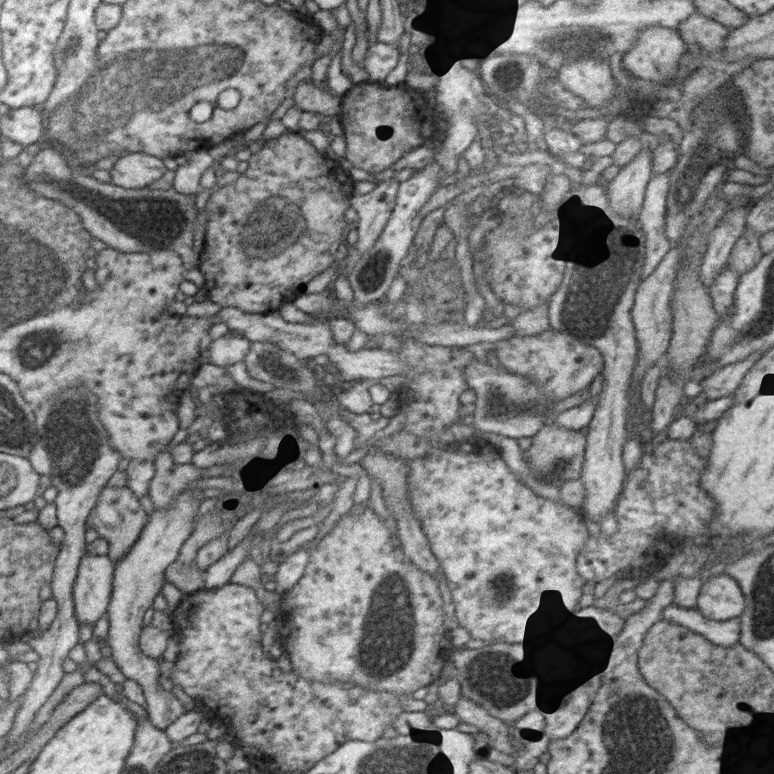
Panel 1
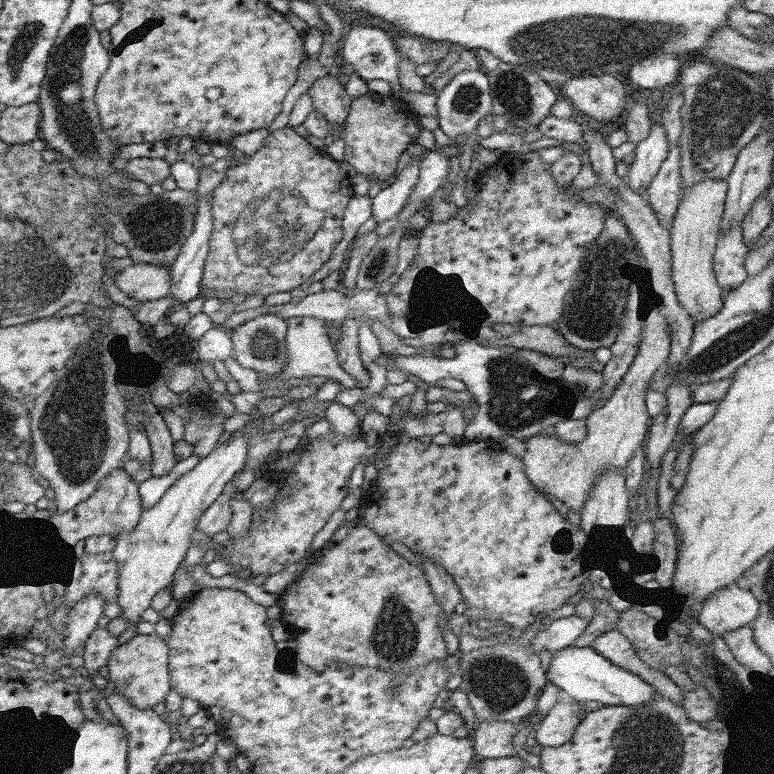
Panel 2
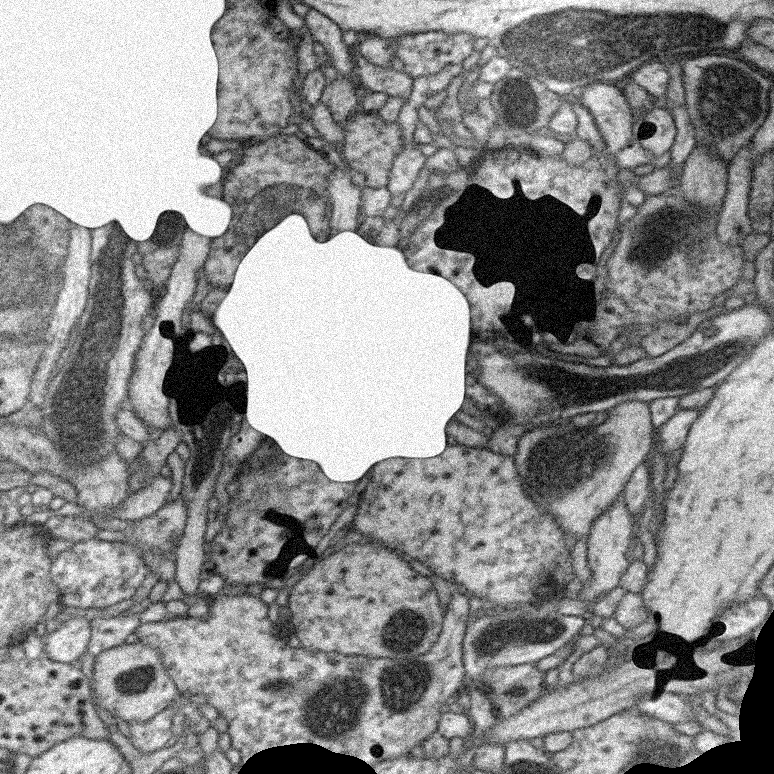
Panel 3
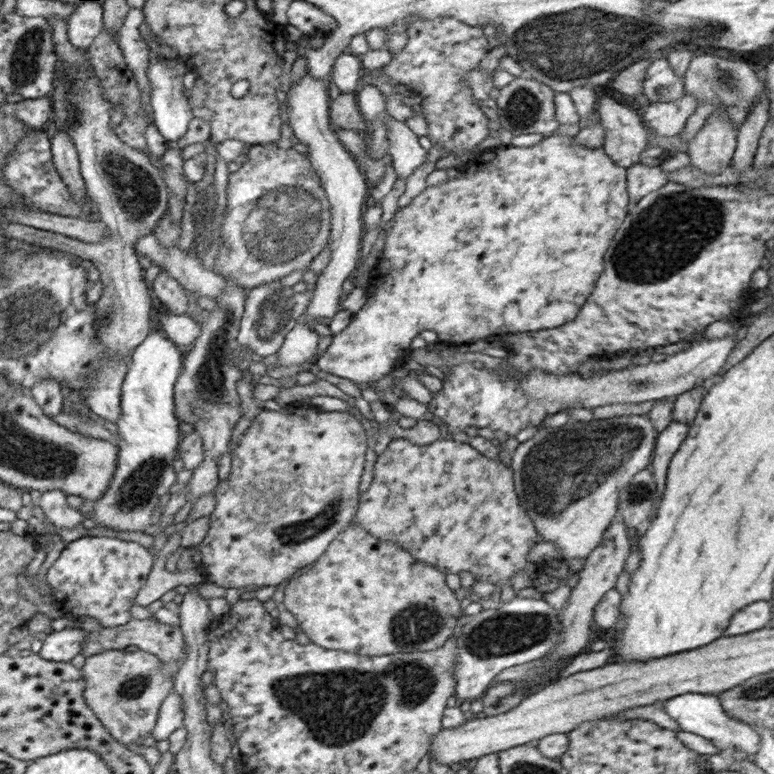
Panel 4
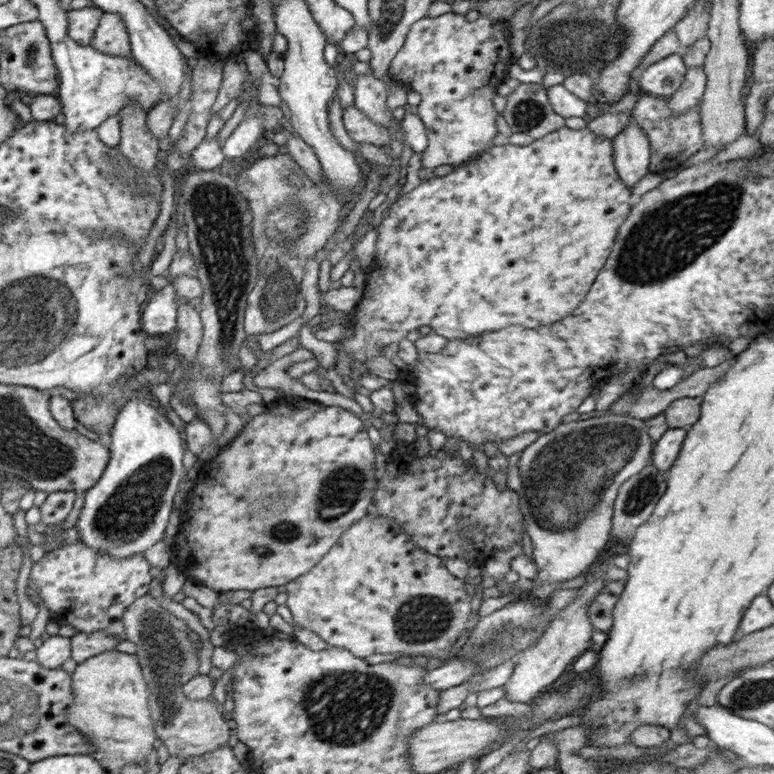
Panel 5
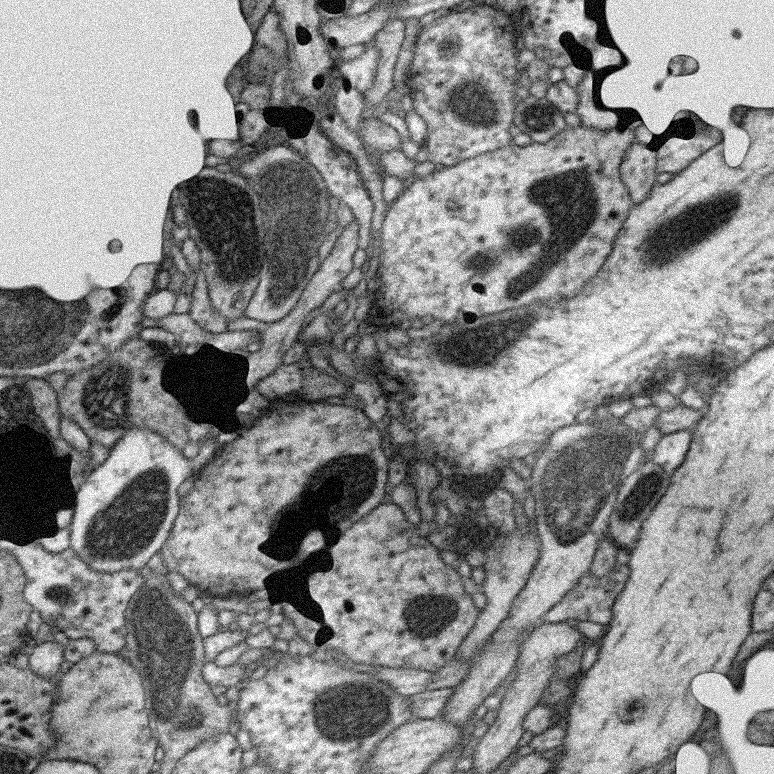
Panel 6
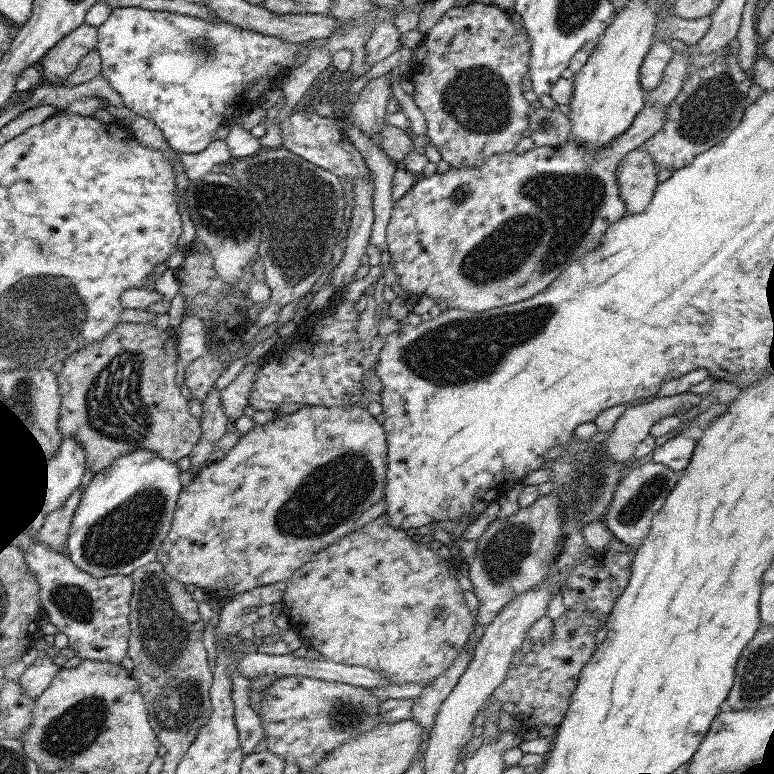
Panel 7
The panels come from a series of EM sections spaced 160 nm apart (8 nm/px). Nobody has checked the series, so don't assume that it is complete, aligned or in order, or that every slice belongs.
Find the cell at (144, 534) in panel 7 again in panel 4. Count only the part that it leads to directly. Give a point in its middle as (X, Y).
(149, 431)

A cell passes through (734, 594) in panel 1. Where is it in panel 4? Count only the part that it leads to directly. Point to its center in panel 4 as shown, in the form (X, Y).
(756, 616)

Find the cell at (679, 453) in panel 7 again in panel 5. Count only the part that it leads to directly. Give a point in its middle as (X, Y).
(666, 449)

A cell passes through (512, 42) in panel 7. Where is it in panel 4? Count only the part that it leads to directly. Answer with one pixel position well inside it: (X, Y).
(441, 51)

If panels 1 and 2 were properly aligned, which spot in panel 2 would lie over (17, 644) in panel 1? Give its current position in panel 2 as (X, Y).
(17, 644)

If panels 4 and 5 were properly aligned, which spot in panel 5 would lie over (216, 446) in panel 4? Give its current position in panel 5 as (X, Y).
(216, 446)

